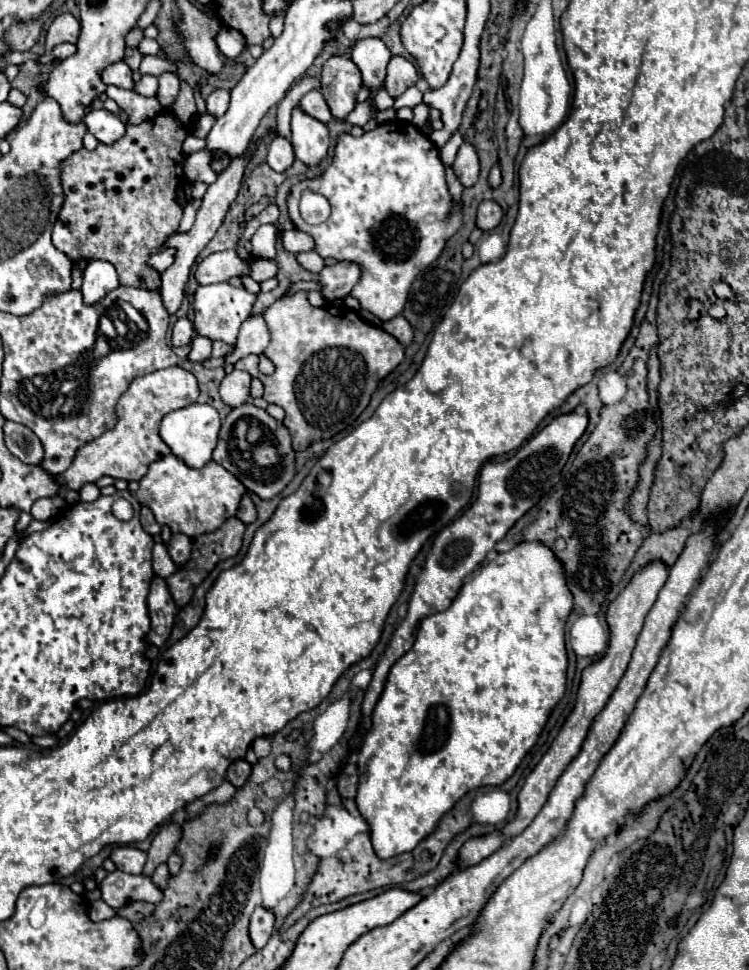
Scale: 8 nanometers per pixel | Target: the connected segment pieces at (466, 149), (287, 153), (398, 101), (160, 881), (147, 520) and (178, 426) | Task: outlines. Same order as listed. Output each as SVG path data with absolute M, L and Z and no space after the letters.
M464 141L458 149L458 155L456 155L452 167L454 167L460 183L464 187L472 187L478 181L478 171L480 171L480 163L478 163L478 155L476 155L474 145Z
M272 131L272 137L270 137L270 143L268 143L266 161L274 171L278 171L278 173L286 171L294 163L292 143L288 139L284 139L282 135L278 135L276 131Z
M415 85L409 87L400 97L395 99L393 108L398 111L403 107L414 108L419 103L422 103L423 93Z
M166 863L158 865L158 867L156 867L156 871L152 873L152 877L150 877L150 879L154 881L154 885L158 885L160 889L164 889L164 887L168 885L168 879L170 879L170 873L168 873L168 865L166 865Z
M145 505L141 507L140 521L145 531L151 536L161 533L161 525L155 520L152 511Z
M192 403L188 407L176 409L168 413L160 423L160 437L170 447L172 455L176 455L180 461L184 461L188 467L194 469L200 469L212 459L212 451L218 441L218 431L220 431L220 417L216 409L200 403Z

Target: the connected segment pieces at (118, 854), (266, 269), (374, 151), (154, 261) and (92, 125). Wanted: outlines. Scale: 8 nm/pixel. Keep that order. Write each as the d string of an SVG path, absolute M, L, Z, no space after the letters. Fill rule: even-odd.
M124 845L124 847L116 847L110 853L110 859L114 861L116 869L120 869L124 873L138 875L138 873L142 873L142 867L144 867L144 861L146 861L146 853L140 851L140 849Z
M252 259L248 265L250 265L250 277L258 283L276 277L278 273L278 263L272 259Z
M392 119L380 123L362 137L340 133L334 149L334 161L324 169L324 173L316 179L304 179L292 185L288 193L288 215L298 231L308 233L314 239L314 251L320 257L334 257L336 261L352 261L360 265L360 281L350 295L360 301L362 309L370 311L380 321L388 321L402 313L408 301L410 285L418 273L440 257L448 239L462 227L462 201L452 199L446 187L440 151L430 137L424 137L424 133L408 121ZM304 189L312 189L330 201L332 213L328 221L308 225L300 217L298 201Z
M166 249L164 253L154 253L146 261L146 265L158 273L164 273L172 263L174 263L174 249Z
M106 109L90 111L84 119L84 125L104 145L112 145L126 133L126 125Z

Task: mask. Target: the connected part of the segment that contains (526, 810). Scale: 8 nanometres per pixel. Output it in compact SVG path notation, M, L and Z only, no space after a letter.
M652 559L648 561L640 571L636 571L628 585L620 591L620 595L608 605L606 609L606 621L608 621L608 627L610 627L610 643L608 643L608 651L604 653L602 659L594 661L592 665L588 665L584 671L582 671L582 679L580 679L580 687L578 687L578 693L576 693L576 705L572 709L572 713L568 715L566 723L562 725L558 737L552 741L550 749L544 753L544 757L540 759L540 763L534 767L534 771L526 777L524 781L524 787L520 789L520 795L518 795L518 811L514 815L514 819L510 823L504 825L504 829L498 829L498 831L492 831L484 837L472 837L468 839L460 851L458 851L458 857L456 857L456 865L458 869L466 869L466 867L472 867L476 863L480 863L482 859L490 857L498 847L502 847L502 843L518 833L522 833L526 829L526 825L530 825L530 821L538 815L538 811L542 809L542 805L546 803L546 797L550 793L550 789L554 787L554 783L558 781L558 777L564 773L566 765L578 755L578 749L582 747L582 741L586 739L586 733L592 725L592 719L600 713L600 709L606 705L606 701L610 699L610 695L614 693L616 685L620 683L628 663L630 663L630 655L632 655L632 649L636 645L636 637L638 633L642 631L642 623L648 615L648 611L652 609L656 597L658 597L658 591L662 589L662 585L666 583L668 579L668 567L660 561L660 559Z

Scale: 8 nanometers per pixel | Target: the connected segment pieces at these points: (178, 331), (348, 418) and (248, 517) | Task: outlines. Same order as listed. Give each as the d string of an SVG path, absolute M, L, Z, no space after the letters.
M180 317L180 319L174 323L174 327L172 327L172 345L182 347L182 345L190 343L192 335L194 335L194 325L192 325L192 321L190 321L188 317Z
M296 291L276 299L264 313L264 321L270 331L270 343L264 349L264 355L276 365L274 375L264 377L258 371L258 355L246 355L234 367L244 369L252 377L260 379L264 385L264 399L280 405L286 411L284 425L292 435L294 451L304 451L312 441L328 439L348 429L366 409L378 383L404 359L404 347L382 327L368 323L348 307L312 307L306 299L306 291Z
M244 495L244 497L242 497L236 517L238 517L242 523L246 523L246 525L248 525L248 523L252 523L252 521L256 519L256 507L254 507L254 503L252 503L252 499L250 499L248 495Z

